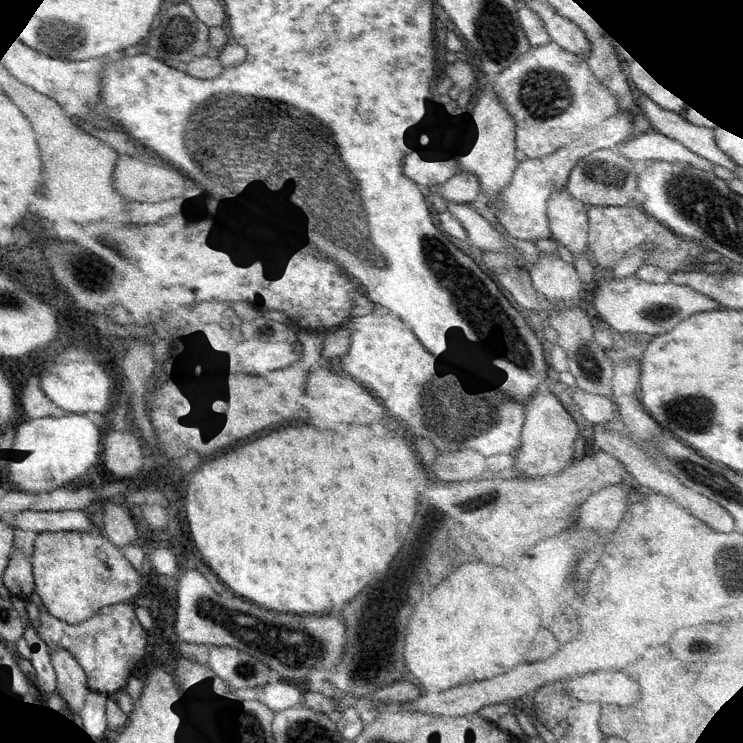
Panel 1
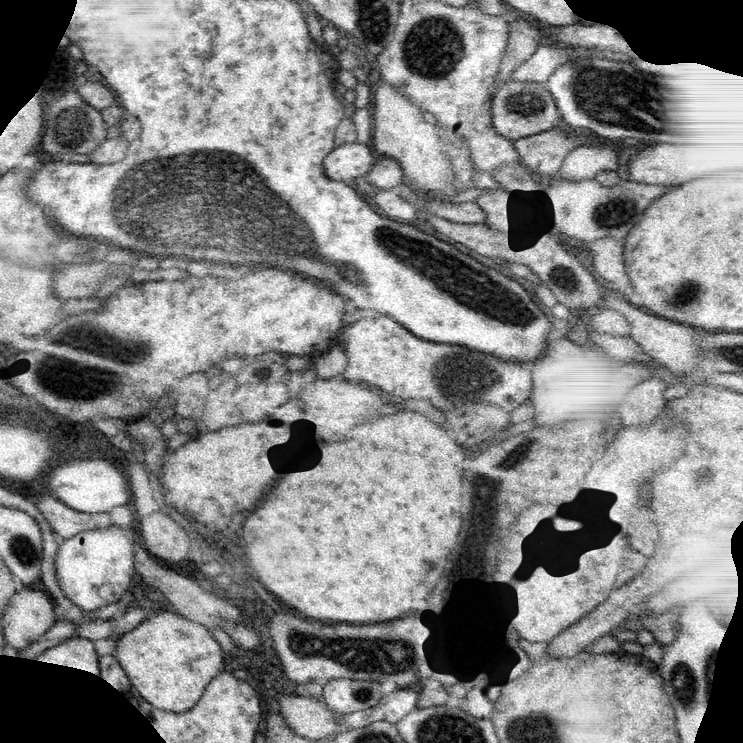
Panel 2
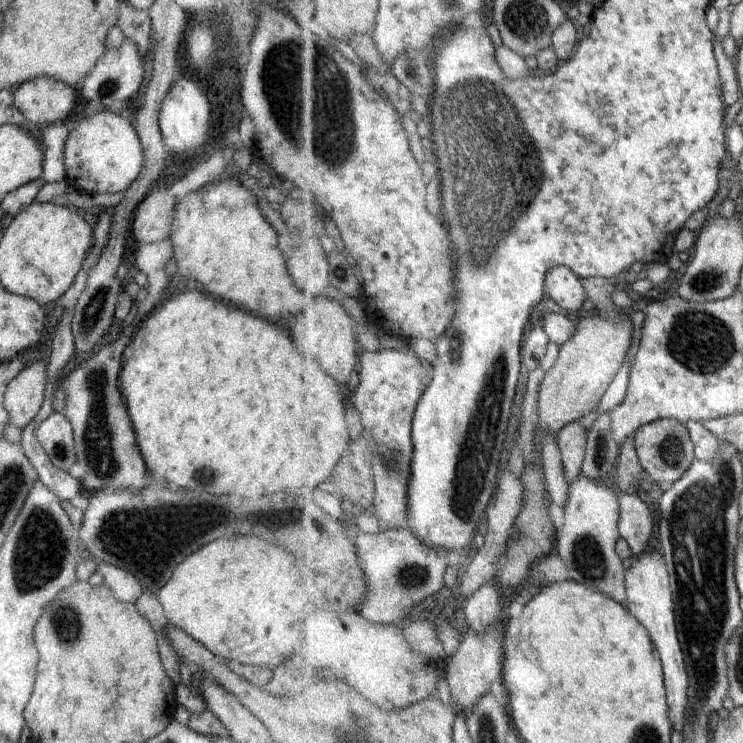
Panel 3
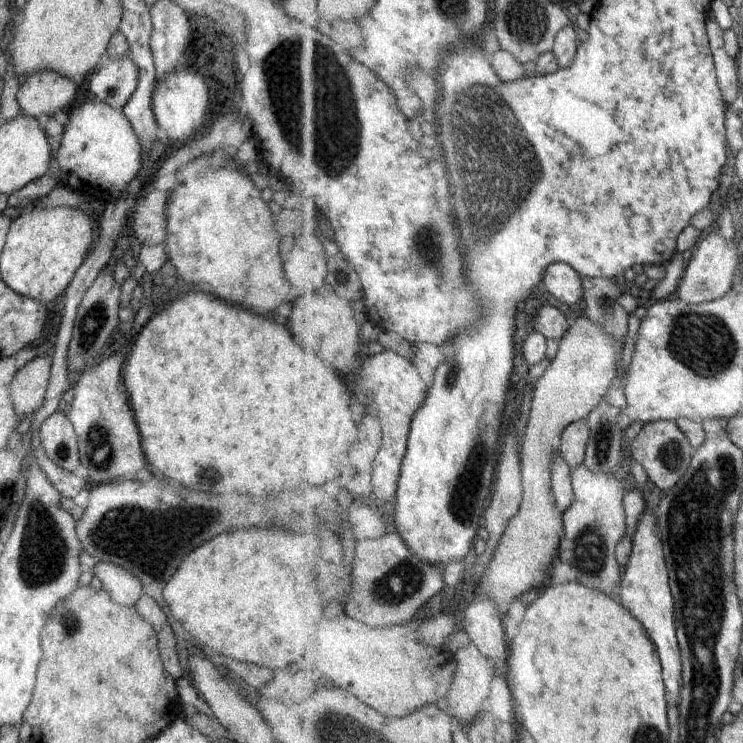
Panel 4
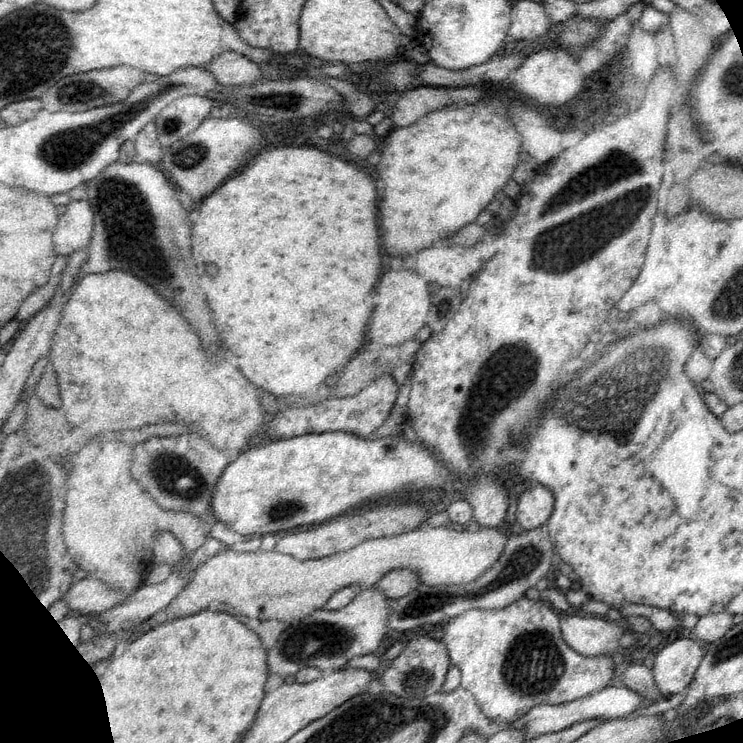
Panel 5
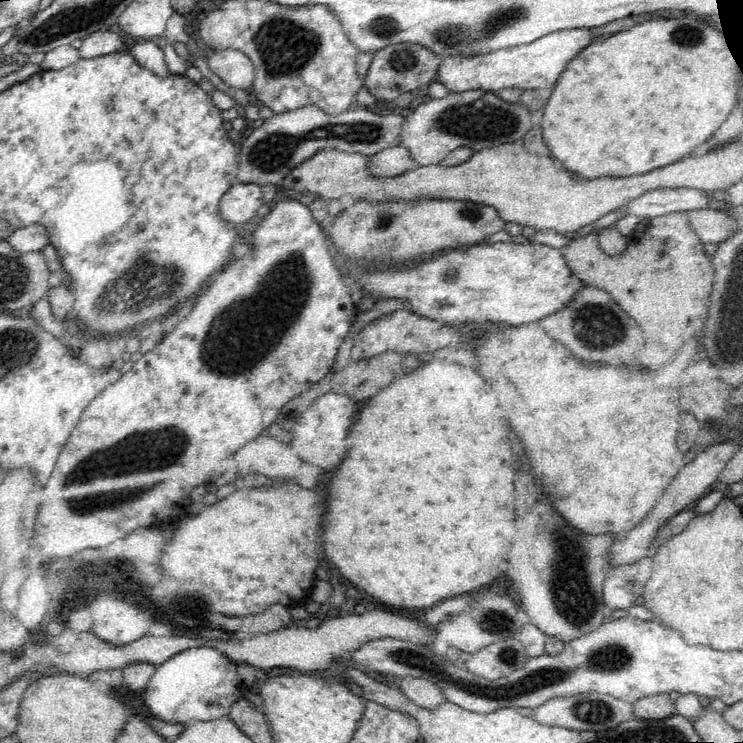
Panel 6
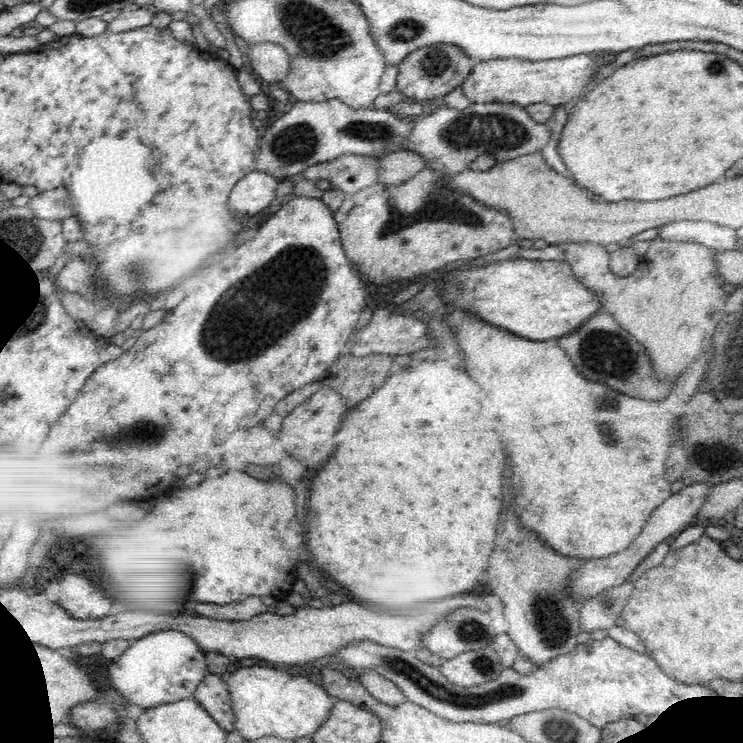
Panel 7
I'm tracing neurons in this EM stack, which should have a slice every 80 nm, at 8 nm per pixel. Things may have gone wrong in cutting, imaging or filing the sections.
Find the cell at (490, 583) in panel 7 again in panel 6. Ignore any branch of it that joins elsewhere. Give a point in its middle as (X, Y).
(559, 571)

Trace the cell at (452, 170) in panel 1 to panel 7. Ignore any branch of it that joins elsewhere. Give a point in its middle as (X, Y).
(255, 193)

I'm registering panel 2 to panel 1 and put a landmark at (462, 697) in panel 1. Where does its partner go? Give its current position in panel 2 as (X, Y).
(572, 643)

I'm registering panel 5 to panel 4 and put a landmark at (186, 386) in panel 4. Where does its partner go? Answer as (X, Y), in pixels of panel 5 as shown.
(282, 209)

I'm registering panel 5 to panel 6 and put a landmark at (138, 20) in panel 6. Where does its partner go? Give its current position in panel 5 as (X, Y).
(683, 656)

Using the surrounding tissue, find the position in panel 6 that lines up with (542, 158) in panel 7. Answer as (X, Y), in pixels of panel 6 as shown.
(520, 142)

